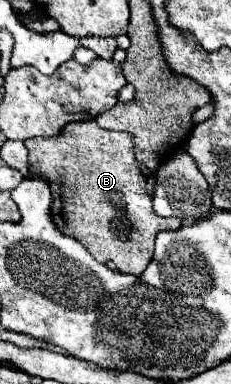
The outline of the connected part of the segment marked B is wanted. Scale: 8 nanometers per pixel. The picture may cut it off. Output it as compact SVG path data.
M75 121L67 123L55 137L33 137L25 141L29 149L29 171L37 173L39 179L47 183L53 195L51 217L57 229L79 243L101 263L113 261L117 271L131 273L139 277L151 261L155 235L165 229L179 229L181 219L159 217L153 211L153 191L155 175L135 159L133 135L101 129L95 121Z

